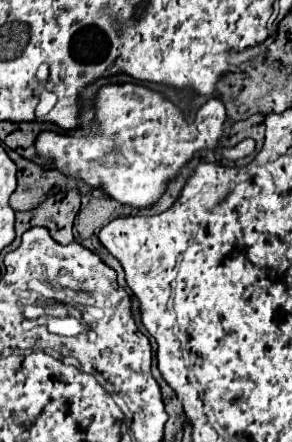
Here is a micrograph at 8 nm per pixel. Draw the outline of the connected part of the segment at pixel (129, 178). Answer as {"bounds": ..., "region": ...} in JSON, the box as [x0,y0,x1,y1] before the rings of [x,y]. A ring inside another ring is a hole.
{"bounds":[36,85,254,209],"region":[[[106,85],[98,93],[96,103],[98,127],[96,135],[70,135],[44,131],[36,139],[36,151],[46,159],[54,159],[54,169],[64,175],[86,181],[92,187],[104,189],[110,197],[124,205],[144,209],[158,203],[166,185],[200,149],[222,151],[226,159],[240,159],[254,151],[254,141],[244,139],[232,149],[220,147],[226,109],[220,99],[210,99],[196,111],[196,117],[186,119],[174,103],[164,105],[164,97],[144,85]]]}

